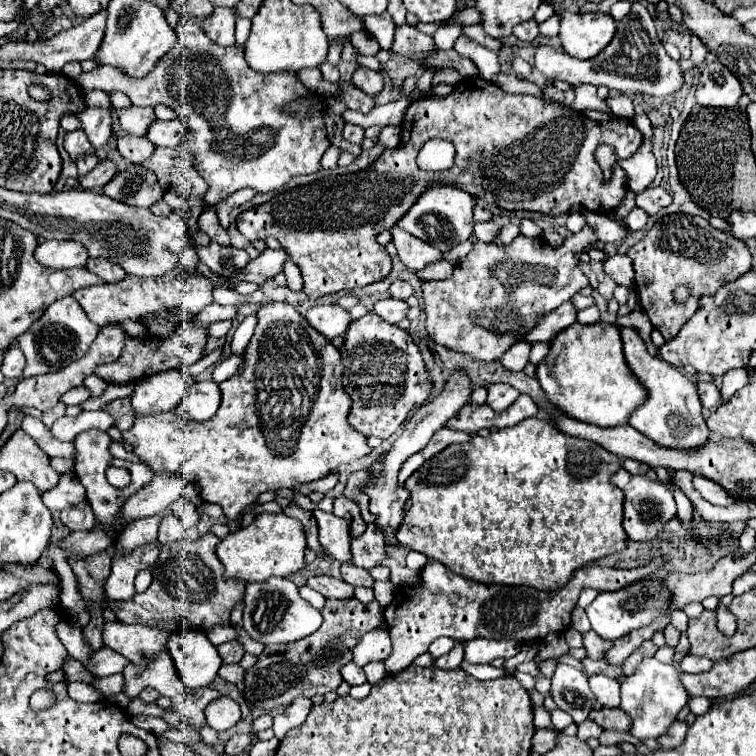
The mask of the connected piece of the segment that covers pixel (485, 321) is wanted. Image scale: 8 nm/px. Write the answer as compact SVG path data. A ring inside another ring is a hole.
M586 225L559 247L552 247L542 237L530 239L524 235L518 235L510 245L474 241L468 257L454 267L452 277L422 283L428 335L436 345L470 357L472 361L498 361L546 313L552 313L588 285L574 253L597 240Z

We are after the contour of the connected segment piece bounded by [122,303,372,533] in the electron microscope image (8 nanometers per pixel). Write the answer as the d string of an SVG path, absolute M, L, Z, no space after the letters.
M268 303L268 305L262 305L260 311L258 311L258 325L256 325L256 331L254 331L254 337L252 341L248 343L246 347L246 359L244 359L244 365L238 369L238 373L226 381L220 383L220 391L222 391L222 403L220 403L220 409L218 413L208 419L208 421L202 421L202 423L196 423L196 421L182 421L174 411L166 411L166 413L156 413L156 415L150 415L150 417L136 417L134 425L122 433L124 441L128 441L130 445L134 445L134 453L146 461L154 473L164 473L164 471L178 471L178 473L194 473L198 477L198 487L202 489L202 499L208 501L208 503L218 503L222 509L224 509L224 517L228 519L228 529L230 533L236 533L238 529L242 529L242 511L248 509L250 505L256 503L256 499L264 493L264 491L276 491L276 489L282 489L282 487L294 487L294 485L300 485L300 483L310 483L310 481L316 481L320 477L326 477L330 471L354 461L354 459L360 459L360 457L366 457L372 453L372 447L368 445L368 437L358 433L350 423L348 423L348 411L350 411L350 397L342 391L342 363L340 363L340 351L326 339L322 337L316 329L310 327L310 323L292 307L292 305L286 305L286 303Z

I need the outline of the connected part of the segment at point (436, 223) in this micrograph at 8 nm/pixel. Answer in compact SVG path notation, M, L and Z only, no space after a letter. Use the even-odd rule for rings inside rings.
M434 185L430 187L416 205L398 221L398 227L412 233L414 237L434 245L440 251L450 251L454 245L472 239L474 235L474 197L458 187Z

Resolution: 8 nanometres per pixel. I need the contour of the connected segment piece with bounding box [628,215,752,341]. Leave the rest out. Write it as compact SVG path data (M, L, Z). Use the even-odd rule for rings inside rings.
M666 215L658 219L648 235L628 249L628 257L634 263L640 305L666 341L674 339L688 317L696 313L700 297L714 295L722 285L752 269L752 255L742 241L714 229L706 219L690 215ZM682 285L690 289L690 299L680 303L674 301L674 291Z

